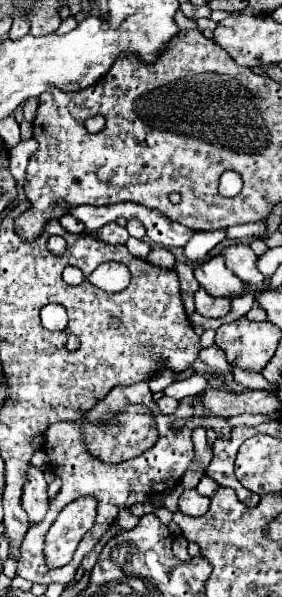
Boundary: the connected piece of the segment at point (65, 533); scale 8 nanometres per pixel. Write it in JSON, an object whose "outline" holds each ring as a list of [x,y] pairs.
{"outline":[[[71,502],[59,512],[57,520],[47,532],[43,548],[45,564],[51,569],[66,565],[67,562],[63,562],[63,558],[73,556],[77,542],[79,542],[79,522],[75,514],[75,502]]]}

